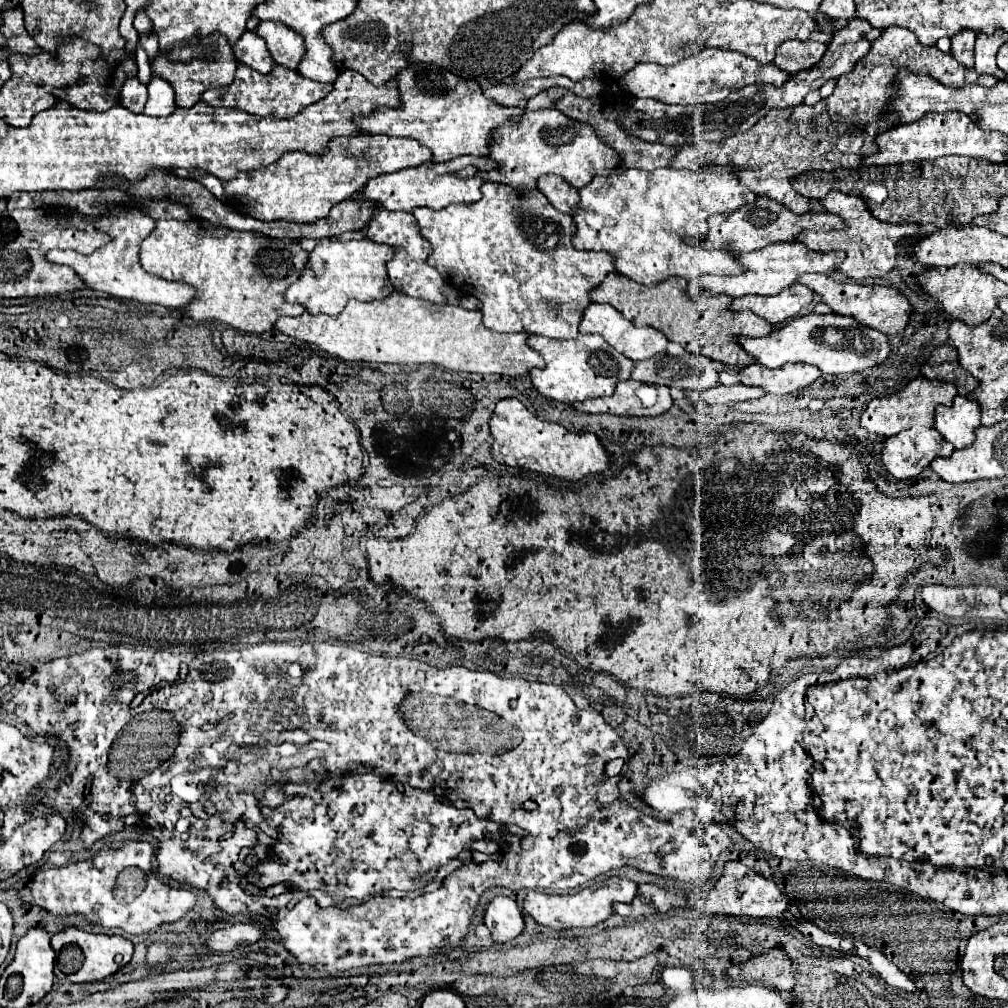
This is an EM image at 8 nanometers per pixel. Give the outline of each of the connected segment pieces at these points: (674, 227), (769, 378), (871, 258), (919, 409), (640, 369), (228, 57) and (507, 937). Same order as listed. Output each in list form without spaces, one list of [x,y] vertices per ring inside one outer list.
[[[699,167],[699,169],[627,169],[623,173],[595,177],[587,187],[579,191],[581,203],[579,211],[575,211],[573,221],[577,225],[577,233],[573,237],[573,247],[579,251],[609,251],[617,257],[617,271],[627,275],[629,279],[653,287],[669,277],[685,277],[697,279],[701,275],[739,275],[743,267],[733,259],[731,253],[725,251],[705,251],[699,243],[707,237],[707,219],[717,213],[733,213],[741,205],[753,203],[757,195],[745,187],[735,167]]]
[[[787,363],[785,367],[779,367],[779,369],[749,365],[749,367],[743,367],[741,373],[745,375],[743,377],[745,385],[763,387],[767,393],[773,393],[773,395],[787,395],[799,389],[805,389],[815,379],[821,377],[819,367],[803,365],[803,363]]]
[[[831,191],[825,199],[821,199],[821,205],[829,213],[841,215],[843,221],[847,223],[847,227],[839,229],[839,231],[831,231],[831,233],[807,231],[801,241],[803,241],[803,245],[807,249],[815,249],[815,251],[823,251],[823,253],[827,253],[827,251],[845,251],[851,257],[851,263],[843,263],[839,271],[845,277],[851,277],[851,279],[883,277],[885,273],[889,273],[891,269],[897,267],[899,243],[905,243],[905,241],[919,235],[919,225],[907,225],[907,223],[893,225],[893,223],[885,223],[885,221],[875,219],[871,215],[871,211],[867,209],[867,203],[865,203],[863,197]]]
[[[913,379],[907,387],[903,387],[899,393],[891,395],[891,397],[881,397],[881,399],[871,399],[865,413],[861,415],[861,425],[869,431],[869,433],[877,433],[877,435],[897,435],[903,429],[911,429],[911,427],[933,427],[935,423],[935,407],[937,405],[951,405],[953,399],[957,395],[957,387],[953,383],[945,383],[945,381],[933,381],[933,379]]]
[[[659,353],[651,359],[637,361],[631,379],[639,383],[665,385],[669,389],[703,391],[719,385],[719,367],[713,359],[697,353],[669,355]]]
[[[209,35],[207,39],[201,39],[201,43],[205,45],[207,53],[199,55],[199,59],[191,59],[191,63],[171,63],[171,59],[163,59],[163,55],[159,55],[159,53],[157,53],[155,59],[149,61],[151,63],[151,75],[165,79],[173,87],[177,107],[189,109],[201,99],[203,91],[215,89],[215,87],[225,87],[225,85],[233,83],[235,69],[237,69],[237,59],[233,55],[231,45],[227,43],[227,37]]]
[[[505,895],[495,897],[485,909],[485,925],[491,933],[491,939],[497,945],[509,943],[511,939],[519,937],[525,929],[523,913],[519,911],[517,903]]]

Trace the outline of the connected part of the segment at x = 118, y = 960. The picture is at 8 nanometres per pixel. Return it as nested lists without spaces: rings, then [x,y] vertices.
[[[69,927],[57,935],[51,937],[51,947],[55,949],[55,953],[59,953],[65,945],[77,945],[81,947],[83,955],[85,955],[85,961],[83,961],[83,967],[69,975],[67,979],[71,983],[93,983],[93,981],[103,981],[111,975],[115,975],[121,967],[125,967],[129,961],[131,961],[131,955],[133,955],[133,945],[131,941],[123,939],[123,937],[109,937],[109,935],[93,935],[93,933],[85,933],[81,929],[75,929],[75,927]]]

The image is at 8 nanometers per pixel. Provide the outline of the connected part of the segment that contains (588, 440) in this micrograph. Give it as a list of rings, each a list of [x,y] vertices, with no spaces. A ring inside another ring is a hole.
[[[501,399],[489,421],[493,437],[491,455],[497,463],[509,467],[525,467],[529,471],[555,477],[567,483],[577,483],[589,473],[609,469],[609,453],[593,433],[573,433],[565,427],[537,419],[519,399]]]

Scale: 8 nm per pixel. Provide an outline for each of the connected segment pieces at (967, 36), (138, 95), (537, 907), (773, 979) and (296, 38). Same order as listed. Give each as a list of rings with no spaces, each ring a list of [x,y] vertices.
[[[959,31],[955,37],[951,37],[951,55],[963,67],[971,67],[973,45],[975,45],[975,33],[973,31]]]
[[[137,77],[127,79],[125,85],[121,87],[121,107],[133,113],[143,113],[145,101],[147,101],[147,85],[141,83]]]
[[[609,877],[595,887],[587,887],[575,895],[547,895],[541,891],[529,891],[525,899],[525,913],[529,913],[537,923],[549,927],[551,931],[565,931],[573,927],[595,927],[613,915],[613,903],[631,903],[637,893],[637,885],[629,879]]]
[[[771,949],[767,955],[759,955],[745,963],[737,963],[733,969],[729,969],[727,975],[737,981],[759,983],[777,991],[791,991],[795,987],[791,961],[781,949]]]
[[[261,21],[255,33],[267,41],[269,53],[273,55],[275,63],[297,71],[299,59],[303,59],[303,35],[291,31],[291,27],[283,27],[283,23],[271,21]]]

